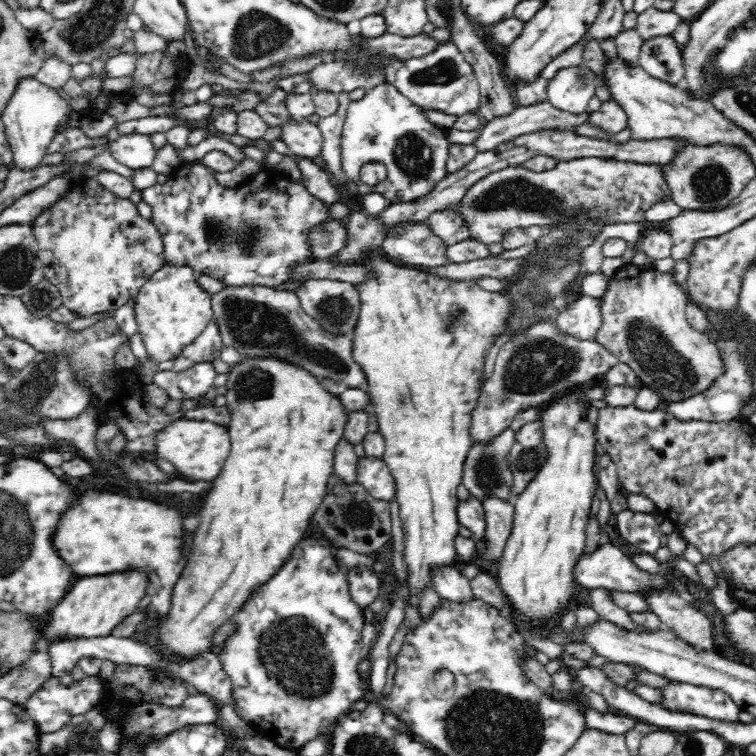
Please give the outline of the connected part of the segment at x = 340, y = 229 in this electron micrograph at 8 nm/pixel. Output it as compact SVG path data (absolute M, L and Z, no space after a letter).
M328 221L309 231L309 248L316 259L327 259L346 246L346 229L338 221Z

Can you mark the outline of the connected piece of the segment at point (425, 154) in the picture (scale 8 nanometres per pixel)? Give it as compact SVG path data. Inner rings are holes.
M391 79L372 87L361 100L351 102L342 130L340 167L344 176L357 184L361 198L379 193L390 203L416 201L446 178L444 168L450 148L447 132L430 124L424 111L400 93ZM369 162L379 162L387 169L387 177L379 185L368 186L361 181L360 168Z

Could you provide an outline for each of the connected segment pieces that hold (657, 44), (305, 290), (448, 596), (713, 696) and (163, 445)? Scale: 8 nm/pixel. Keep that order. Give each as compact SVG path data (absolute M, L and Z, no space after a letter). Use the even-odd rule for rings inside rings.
M671 36L645 40L640 54L640 67L653 78L674 86L685 83L683 56Z
M308 279L295 290L295 293L300 299L302 308L322 324L324 329L332 334L353 337L361 307L359 290L354 285L332 279Z
M437 565L429 570L431 587L442 599L463 602L473 598L469 580L462 574L459 566Z
M670 680L660 692L662 700L658 705L668 710L716 720L738 721L740 707L719 688Z
M185 416L172 421L172 424L159 432L156 446L158 456L171 462L180 470L182 478L188 476L186 479L189 481L196 478L194 481L212 482L220 474L224 461L231 452L230 433L225 426Z

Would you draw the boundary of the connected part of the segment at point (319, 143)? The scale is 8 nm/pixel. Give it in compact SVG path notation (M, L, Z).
M304 119L289 121L280 128L280 139L294 154L319 160L323 147L323 136L316 124Z

